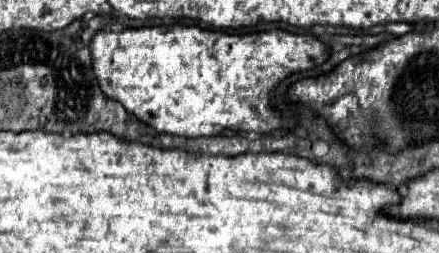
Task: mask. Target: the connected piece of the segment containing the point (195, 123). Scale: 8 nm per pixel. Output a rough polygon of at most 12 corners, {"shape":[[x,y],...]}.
{"shape":[[100,30],[92,70],[156,132],[292,128],[270,92],[310,34]]}

